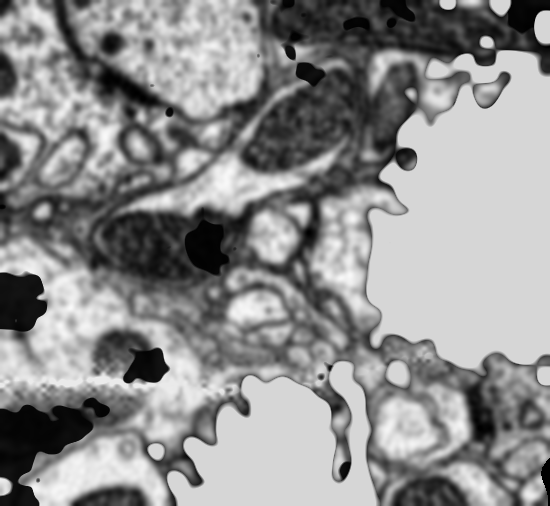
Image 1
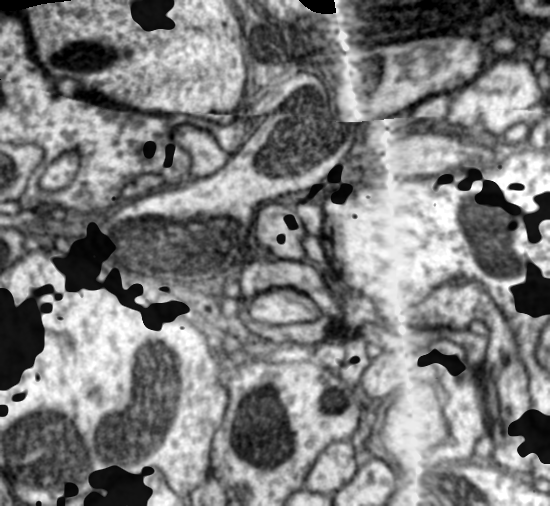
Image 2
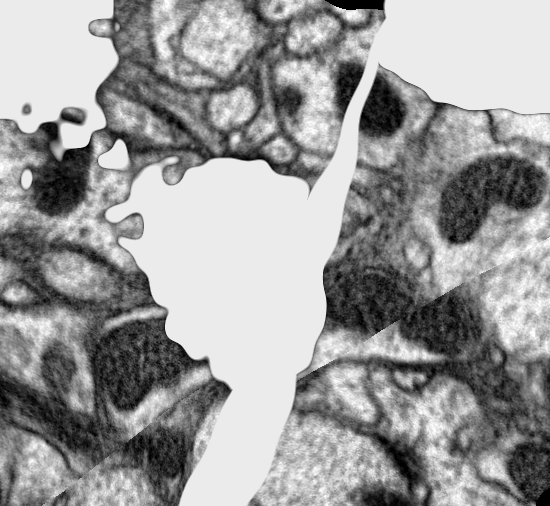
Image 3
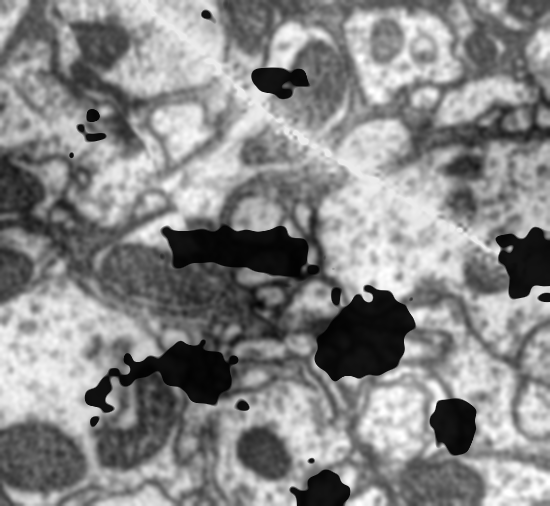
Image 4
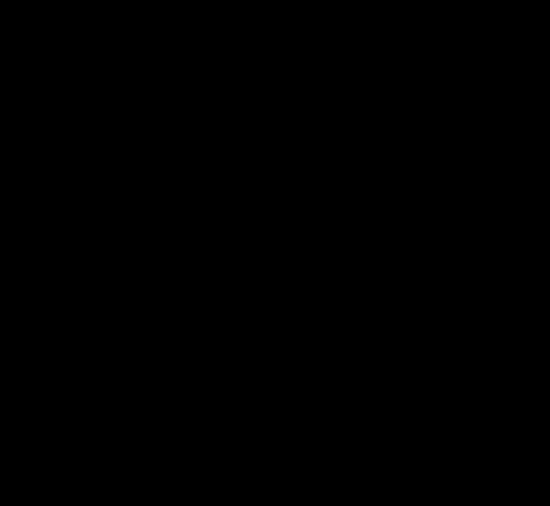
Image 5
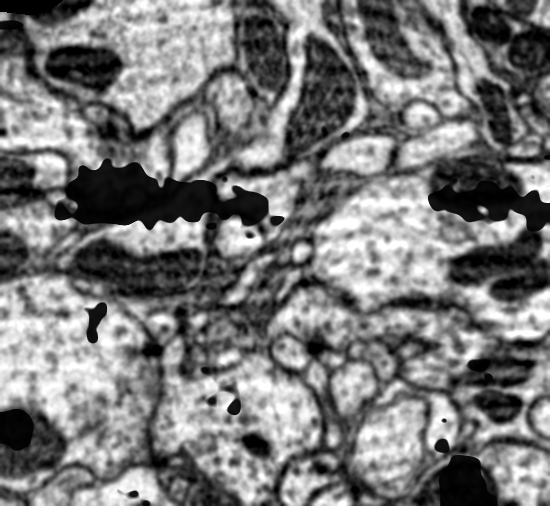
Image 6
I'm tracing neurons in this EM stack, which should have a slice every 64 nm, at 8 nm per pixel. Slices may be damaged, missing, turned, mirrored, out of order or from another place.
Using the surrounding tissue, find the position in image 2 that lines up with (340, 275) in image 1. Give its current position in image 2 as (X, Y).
(370, 274)

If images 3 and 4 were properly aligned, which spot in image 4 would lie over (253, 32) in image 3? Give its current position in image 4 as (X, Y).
(370, 434)

